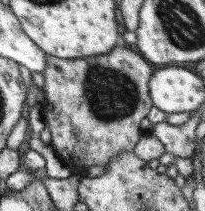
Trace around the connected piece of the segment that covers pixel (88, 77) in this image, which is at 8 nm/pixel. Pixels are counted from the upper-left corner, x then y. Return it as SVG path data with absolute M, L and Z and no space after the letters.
M116 45L105 55L62 59L47 55L46 69L42 71L45 79L42 91L45 98L41 113L46 127L51 131L51 143L61 162L67 167L89 167L104 165L114 159L121 151L133 151L143 136L140 121L148 115L153 106L149 94L149 81L154 72L151 63L133 47Z

